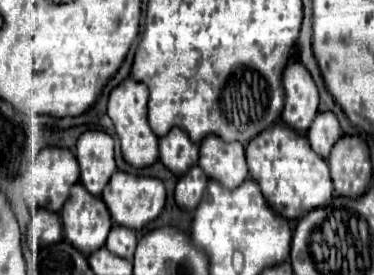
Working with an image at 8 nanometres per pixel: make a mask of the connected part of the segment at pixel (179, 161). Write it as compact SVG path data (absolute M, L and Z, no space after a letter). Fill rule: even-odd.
M172 128L160 138L160 160L174 174L182 174L190 164L198 162L198 146L186 136L186 132Z

